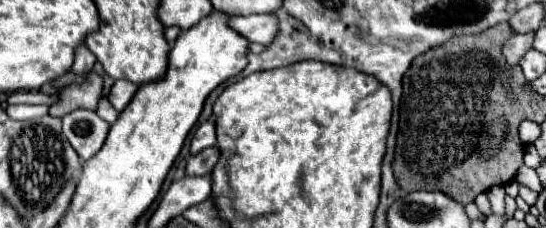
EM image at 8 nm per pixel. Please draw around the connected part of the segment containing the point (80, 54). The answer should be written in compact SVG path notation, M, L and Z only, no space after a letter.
M81 43L77 49L75 49L75 63L73 63L73 71L77 73L77 75L83 75L83 73L87 73L87 71L91 71L93 69L93 65L95 65L95 55L87 49L87 45L85 43Z

